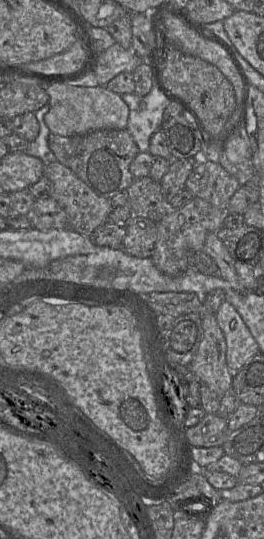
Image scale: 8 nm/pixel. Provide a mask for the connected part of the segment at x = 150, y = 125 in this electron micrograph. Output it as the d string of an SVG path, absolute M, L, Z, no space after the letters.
M153 80L150 92L141 97L136 93L121 95L129 107L126 129L134 139L139 152L148 152L152 134L160 129L162 116L170 101Z

